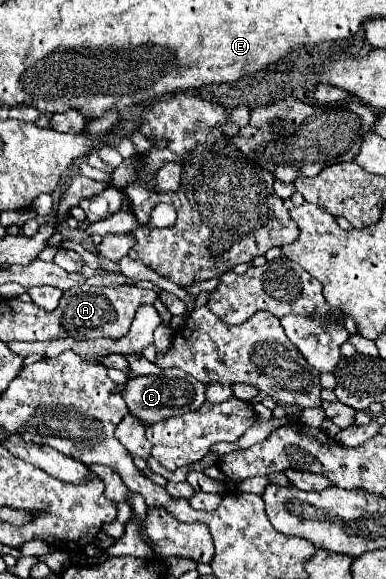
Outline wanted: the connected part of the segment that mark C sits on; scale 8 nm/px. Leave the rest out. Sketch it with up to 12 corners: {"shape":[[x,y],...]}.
{"shape":[[180,368],[130,378],[128,412],[146,426],[196,410],[206,386]]}

